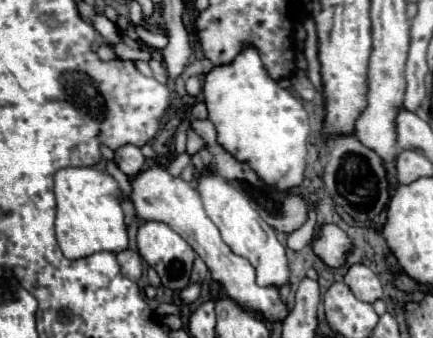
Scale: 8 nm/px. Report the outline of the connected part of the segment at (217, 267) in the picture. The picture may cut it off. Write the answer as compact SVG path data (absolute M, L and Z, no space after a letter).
M165 165L147 167L147 169L143 169L143 173L129 177L129 181L133 187L129 199L135 205L137 217L141 221L163 221L171 229L175 229L205 261L211 277L225 287L225 291L231 299L235 299L245 309L259 311L265 319L271 319L271 321L283 321L287 317L289 311L287 311L285 303L279 299L279 291L275 287L259 287L255 283L255 269L251 267L251 263L247 259L235 255L225 245L217 225L207 217L207 213L203 209L199 191L191 183L183 181L181 177L173 177Z

